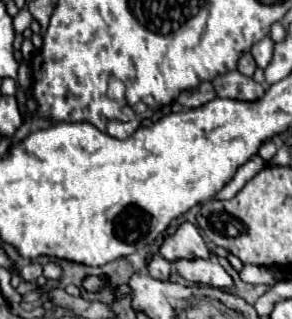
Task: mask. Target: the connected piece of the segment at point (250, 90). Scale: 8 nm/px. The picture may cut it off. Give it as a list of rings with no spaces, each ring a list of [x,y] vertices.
[[[229,71],[227,75],[215,77],[213,87],[219,97],[229,97],[239,101],[255,101],[265,93],[265,89],[259,83],[255,83],[251,77],[241,75],[239,71]]]

